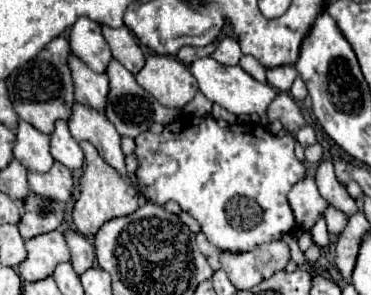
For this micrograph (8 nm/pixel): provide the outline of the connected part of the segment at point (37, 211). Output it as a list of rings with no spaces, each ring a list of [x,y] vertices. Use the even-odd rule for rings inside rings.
[[[29,196],[25,200],[25,214],[19,222],[19,232],[25,240],[35,238],[39,234],[53,232],[63,222],[63,208],[59,202],[43,198],[43,196]]]

